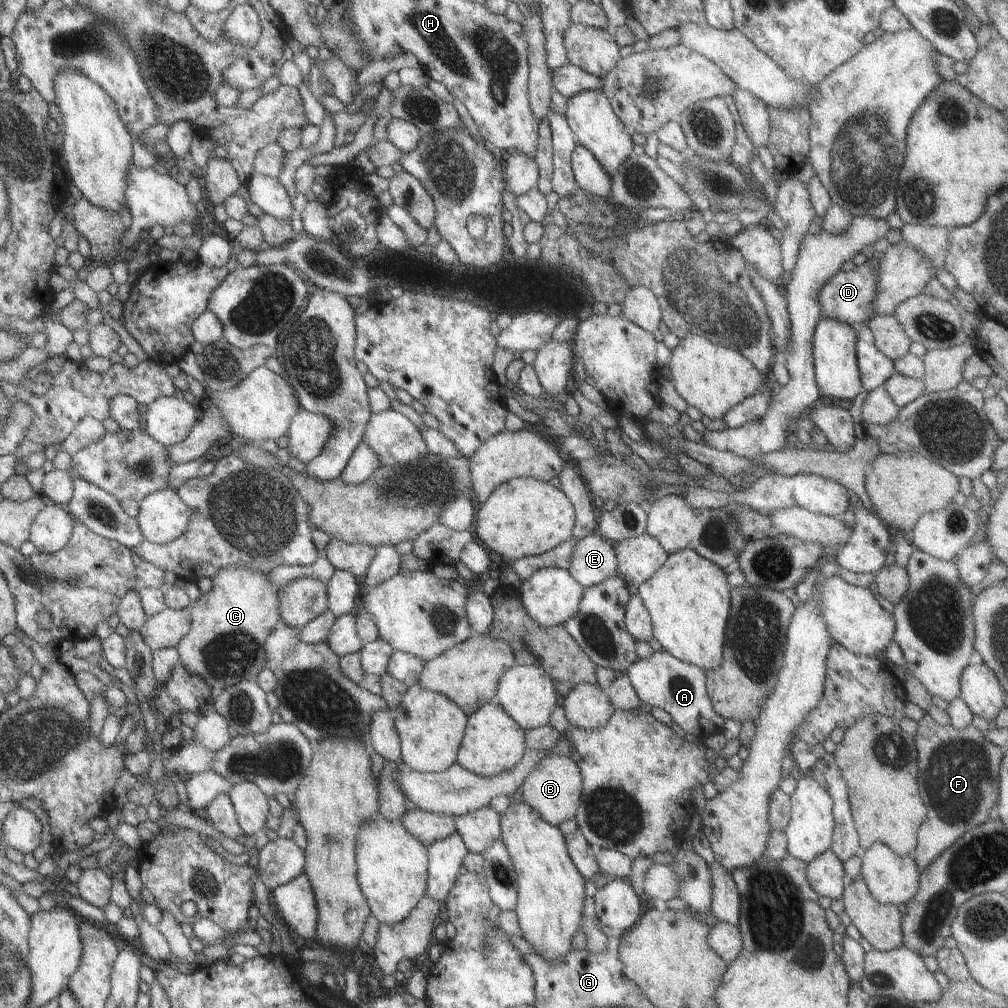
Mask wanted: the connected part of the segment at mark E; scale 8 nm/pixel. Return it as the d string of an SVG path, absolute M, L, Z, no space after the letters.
M593 532L576 542L566 571L587 588L617 576L616 568L616 552L612 544Z

